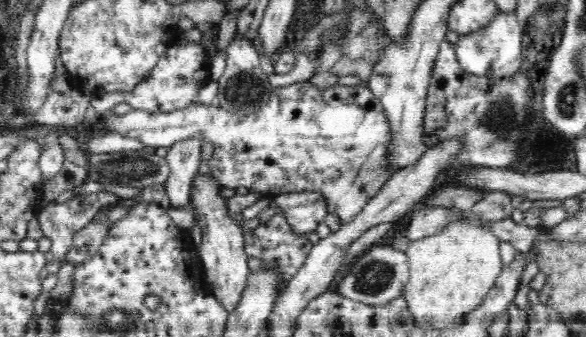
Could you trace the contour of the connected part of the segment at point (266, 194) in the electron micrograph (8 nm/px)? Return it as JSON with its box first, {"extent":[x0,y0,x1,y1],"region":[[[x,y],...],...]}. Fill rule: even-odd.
{"extent":[106,81,395,224],"region":[[[309,81],[298,82],[286,88],[273,88],[270,100],[258,110],[258,112],[250,114],[238,114],[230,112],[215,102],[209,104],[190,103],[184,108],[173,110],[172,112],[148,112],[145,110],[132,109],[124,115],[115,115],[108,113],[106,115],[106,130],[118,131],[126,137],[134,137],[145,144],[145,146],[152,146],[158,148],[160,146],[172,146],[172,144],[186,140],[186,138],[199,138],[201,142],[210,142],[214,146],[212,158],[209,160],[209,167],[211,169],[211,176],[218,181],[222,187],[237,189],[239,186],[244,186],[249,191],[258,191],[261,198],[272,198],[281,194],[290,194],[293,192],[320,192],[325,196],[325,204],[327,211],[330,214],[336,214],[340,219],[340,224],[347,224],[348,221],[354,220],[354,216],[362,212],[362,208],[368,204],[368,201],[380,192],[383,184],[386,184],[390,177],[395,173],[394,169],[388,165],[388,146],[390,146],[390,136],[392,136],[392,129],[390,129],[390,121],[386,118],[384,107],[382,103],[375,99],[371,89],[367,86],[339,86],[335,85],[330,88],[316,88],[312,86]]]}

